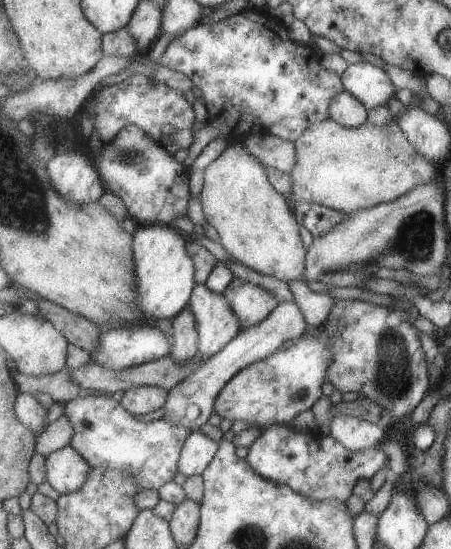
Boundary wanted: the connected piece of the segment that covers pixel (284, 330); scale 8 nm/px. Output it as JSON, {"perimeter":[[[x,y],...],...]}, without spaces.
{"perimeter":[[[294,300],[277,303],[268,318],[263,319],[261,323],[247,327],[245,331],[241,330],[232,342],[217,351],[217,354],[205,359],[205,363],[199,365],[197,371],[191,371],[185,381],[181,381],[176,387],[169,390],[169,398],[164,406],[164,418],[169,419],[169,423],[181,423],[183,427],[191,429],[192,432],[199,432],[199,429],[212,415],[215,397],[223,385],[243,367],[269,357],[271,353],[275,353],[279,347],[282,347],[283,343],[288,341],[293,343],[305,331],[305,325],[307,323],[301,315],[301,309],[295,305]]]}

